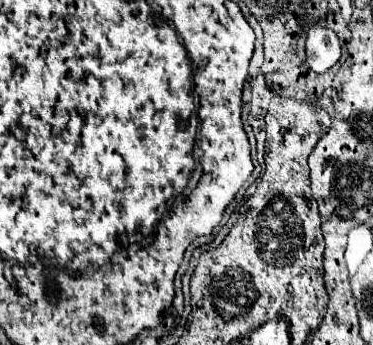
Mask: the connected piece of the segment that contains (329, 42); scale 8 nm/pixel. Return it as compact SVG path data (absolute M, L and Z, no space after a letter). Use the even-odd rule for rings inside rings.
M314 23L308 27L306 39L306 63L314 73L326 73L340 59L340 39L334 31Z

